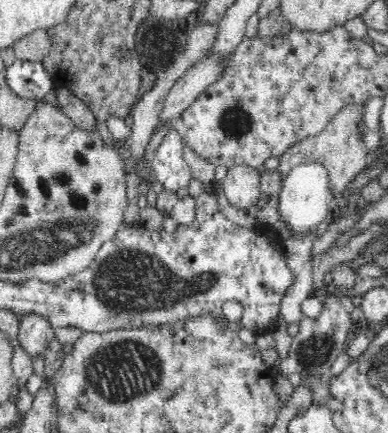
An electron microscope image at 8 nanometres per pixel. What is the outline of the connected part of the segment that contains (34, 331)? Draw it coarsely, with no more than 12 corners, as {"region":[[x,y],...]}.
{"region":[[37,314],[19,316],[18,346],[44,356],[54,327]]}

